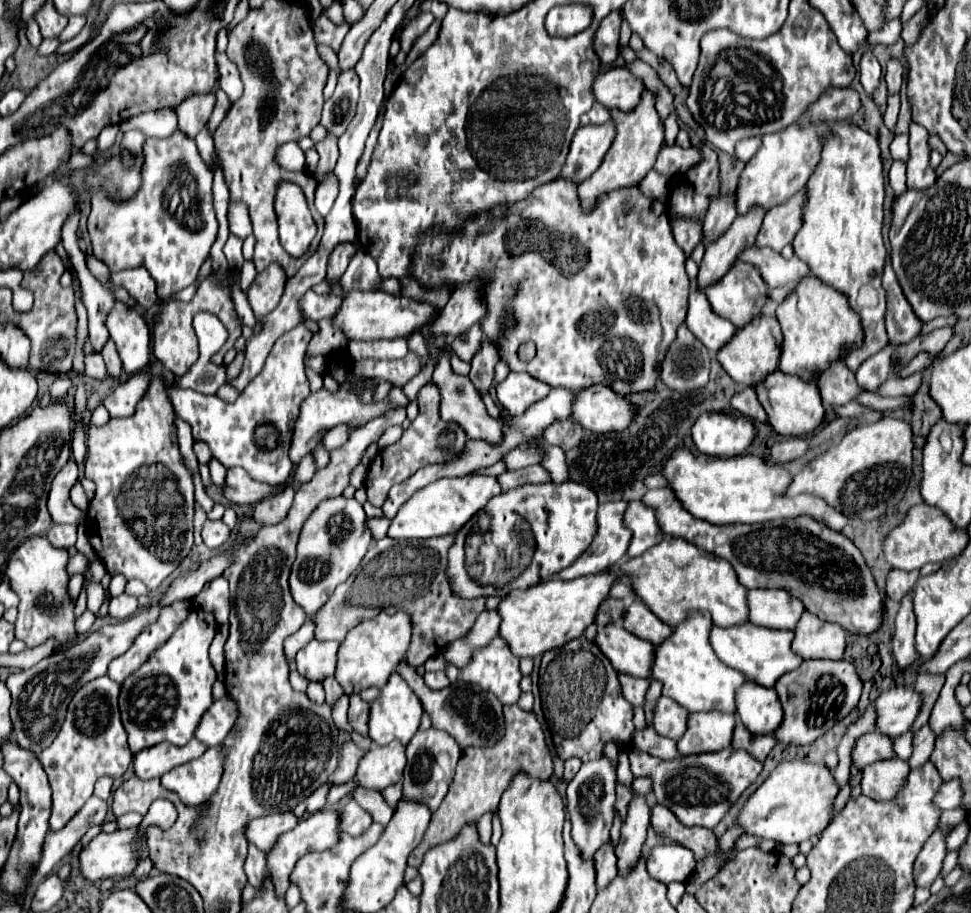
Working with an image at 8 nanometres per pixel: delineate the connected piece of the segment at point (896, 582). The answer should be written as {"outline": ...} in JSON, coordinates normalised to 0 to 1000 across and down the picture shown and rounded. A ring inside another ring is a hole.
{"outline":[[[919,623],[912,632],[912,652],[919,658],[927,658],[937,645],[941,645],[945,636],[945,625],[927,625]]]}

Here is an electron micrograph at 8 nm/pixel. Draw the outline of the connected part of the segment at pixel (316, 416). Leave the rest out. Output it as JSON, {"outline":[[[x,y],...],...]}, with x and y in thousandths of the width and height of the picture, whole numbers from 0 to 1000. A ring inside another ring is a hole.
{"outline":[[[332,424],[330,428],[319,430],[319,435],[315,435],[315,439],[311,441],[311,452],[307,455],[307,465],[303,465],[303,479],[301,479],[301,490],[299,490],[299,503],[301,503],[303,507],[307,507],[307,505],[319,494],[319,490],[321,490],[325,483],[330,483],[330,481],[334,479],[334,474],[340,472],[342,468],[352,465],[352,463],[363,465],[363,468],[371,468],[371,465],[379,463],[381,459],[385,459],[387,455],[393,455],[393,452],[395,452],[400,446],[404,446],[404,444],[420,444],[420,437],[416,435],[416,430],[414,430],[412,424],[406,424],[406,426],[400,430],[400,435],[398,435],[393,441],[387,441],[387,444],[383,444],[383,441],[373,444],[373,441],[369,439],[367,430],[360,428],[360,426],[348,426],[348,428],[342,430],[342,428],[338,428],[338,426]]]}

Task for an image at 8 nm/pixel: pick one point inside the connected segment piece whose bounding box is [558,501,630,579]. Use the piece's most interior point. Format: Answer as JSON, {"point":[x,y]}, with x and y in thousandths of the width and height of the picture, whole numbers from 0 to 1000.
{"point":[629,593]}

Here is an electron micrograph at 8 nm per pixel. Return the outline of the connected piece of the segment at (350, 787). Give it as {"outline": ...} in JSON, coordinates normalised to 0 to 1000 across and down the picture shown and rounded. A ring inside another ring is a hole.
{"outline":[[[367,849],[358,855],[358,858],[352,858],[352,860],[344,860],[342,864],[340,864],[340,871],[338,871],[338,884],[342,884],[342,882],[346,882],[350,875],[354,875],[354,873],[358,873],[365,864],[369,862],[369,853],[367,853]]]}

